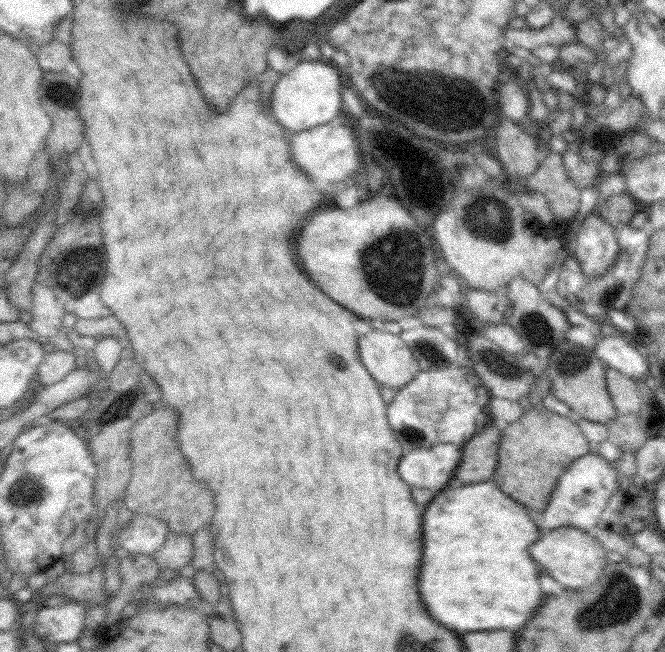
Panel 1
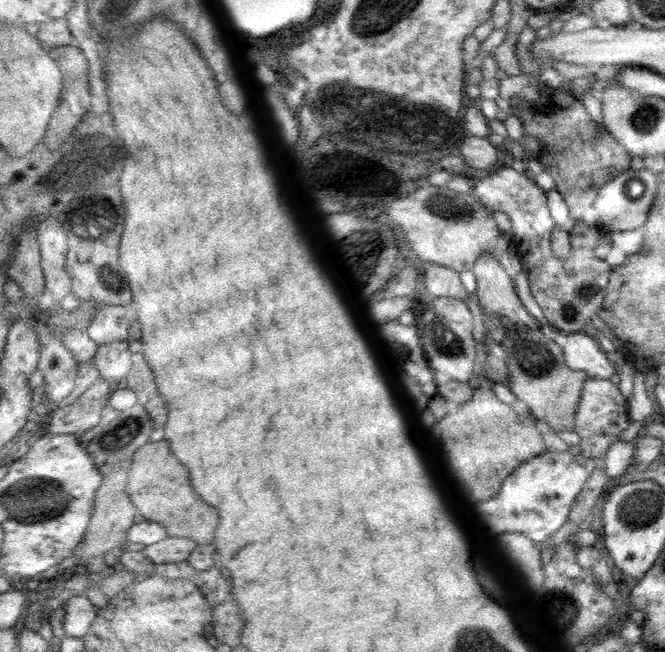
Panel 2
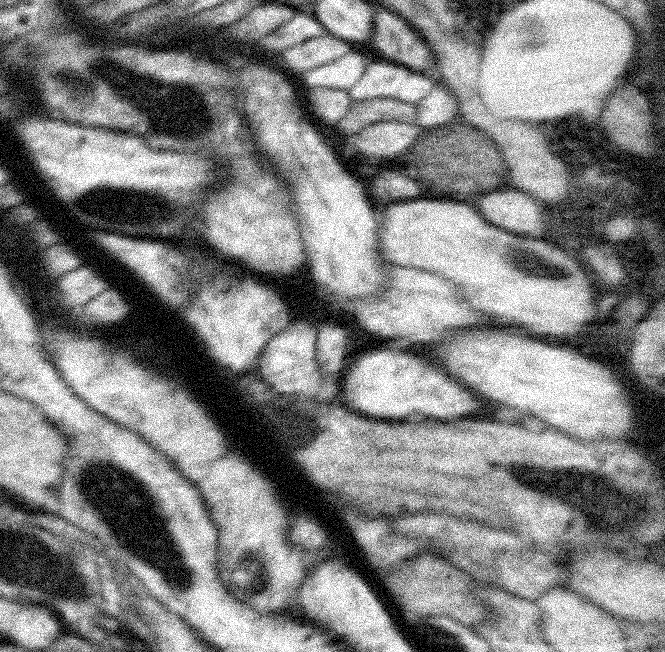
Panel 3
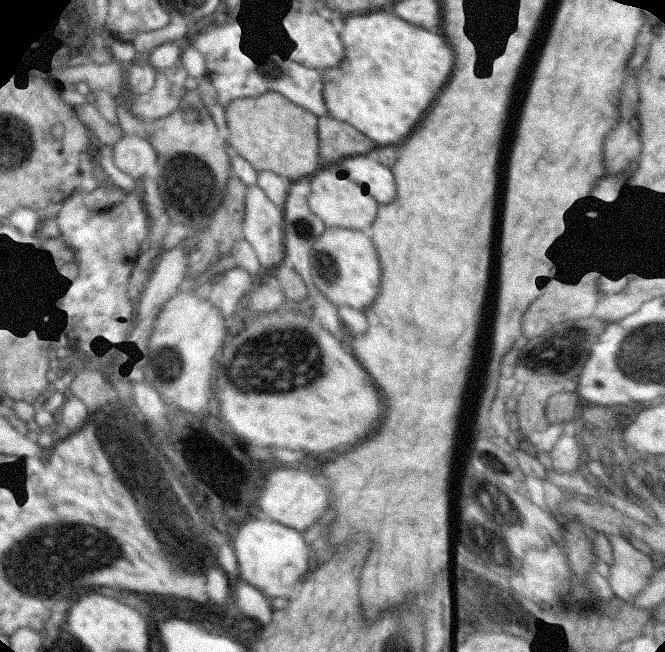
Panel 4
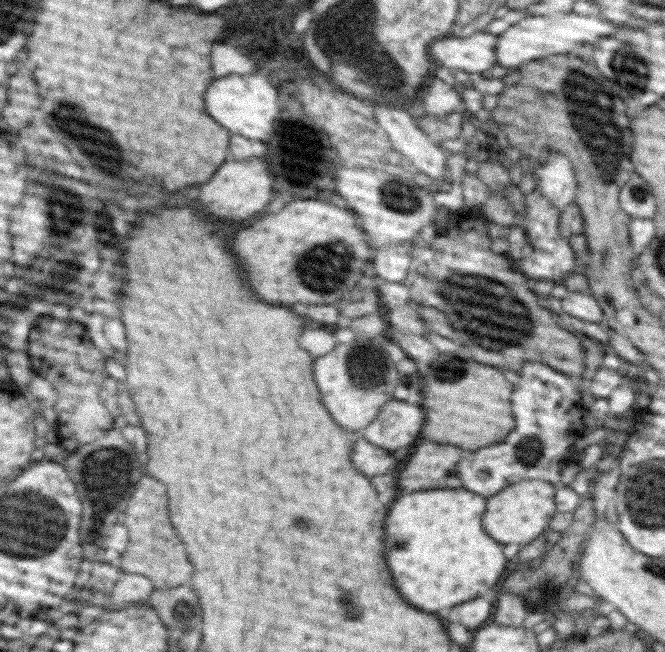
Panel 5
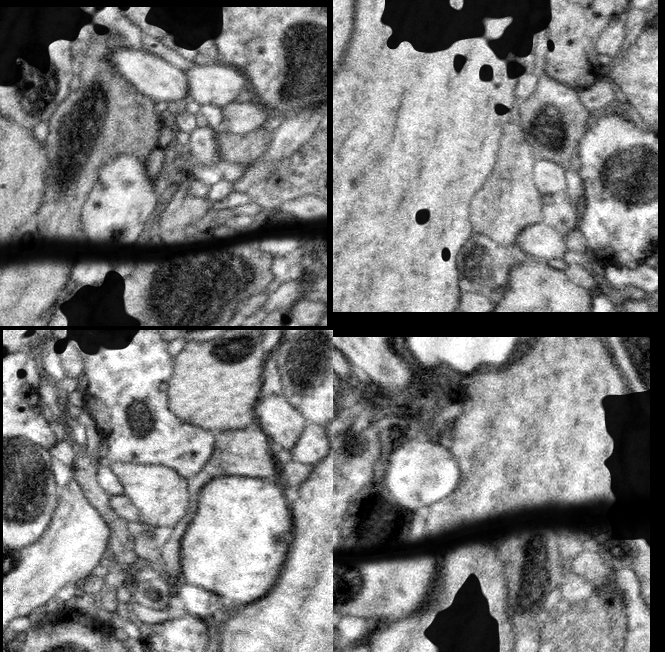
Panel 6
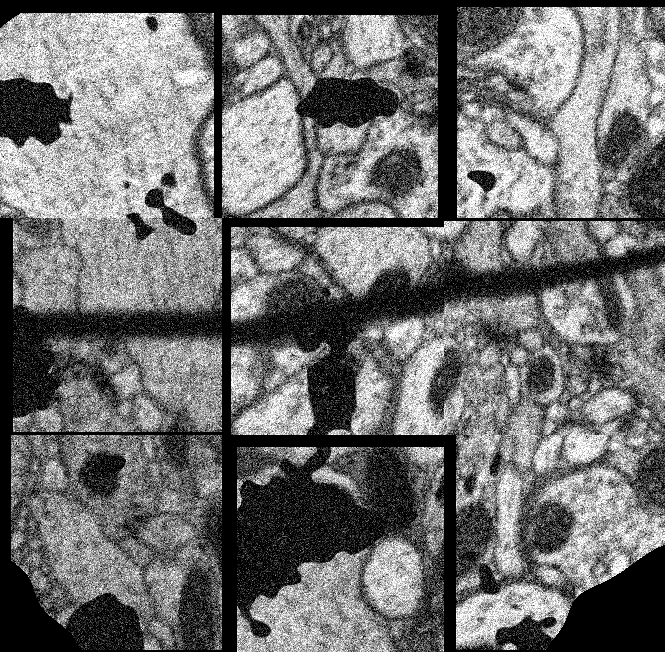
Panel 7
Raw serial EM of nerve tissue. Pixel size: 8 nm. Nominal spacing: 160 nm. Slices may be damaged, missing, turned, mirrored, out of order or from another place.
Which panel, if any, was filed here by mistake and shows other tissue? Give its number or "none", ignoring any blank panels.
3

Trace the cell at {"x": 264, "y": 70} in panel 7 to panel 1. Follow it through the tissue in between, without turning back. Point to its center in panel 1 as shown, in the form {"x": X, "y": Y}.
{"x": 485, "y": 648}

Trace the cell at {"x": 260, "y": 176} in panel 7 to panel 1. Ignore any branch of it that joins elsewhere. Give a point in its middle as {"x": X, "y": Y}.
{"x": 478, "y": 579}

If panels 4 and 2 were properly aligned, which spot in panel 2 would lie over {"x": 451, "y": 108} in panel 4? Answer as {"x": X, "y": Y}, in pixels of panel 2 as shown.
{"x": 446, "y": 544}

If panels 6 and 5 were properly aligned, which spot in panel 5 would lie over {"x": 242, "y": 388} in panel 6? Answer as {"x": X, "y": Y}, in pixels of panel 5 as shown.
{"x": 423, "y": 402}

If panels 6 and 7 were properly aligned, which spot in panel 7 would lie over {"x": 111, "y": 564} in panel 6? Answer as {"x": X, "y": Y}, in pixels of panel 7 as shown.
{"x": 341, "y": 22}

